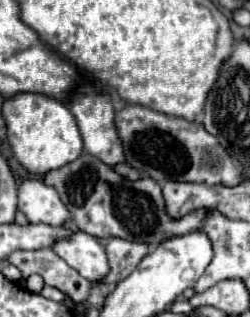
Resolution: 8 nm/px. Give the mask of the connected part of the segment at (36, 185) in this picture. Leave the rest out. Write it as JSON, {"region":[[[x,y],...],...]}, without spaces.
{"region":[[[25,178],[19,184],[19,210],[31,224],[61,226],[71,220],[71,214],[61,202],[57,190],[37,178]]]}

